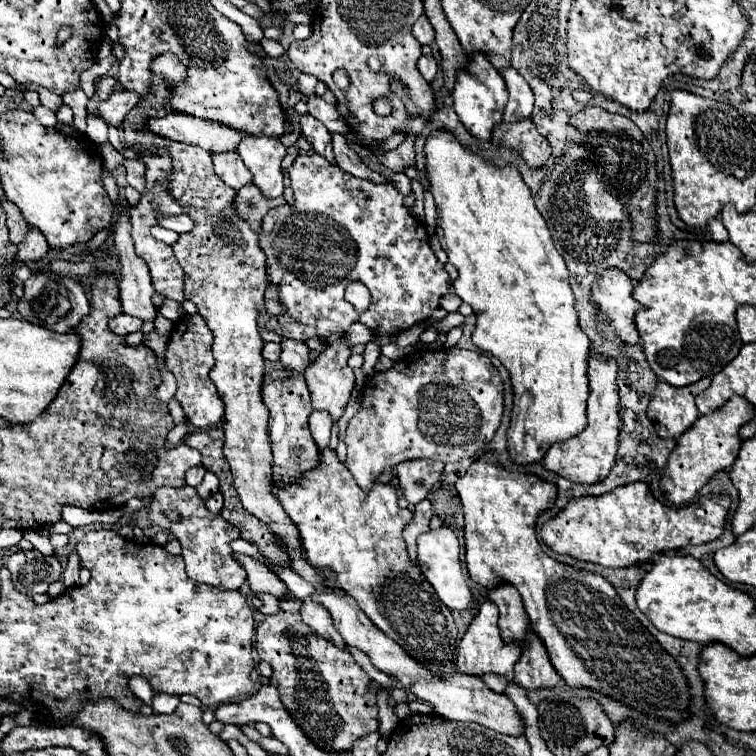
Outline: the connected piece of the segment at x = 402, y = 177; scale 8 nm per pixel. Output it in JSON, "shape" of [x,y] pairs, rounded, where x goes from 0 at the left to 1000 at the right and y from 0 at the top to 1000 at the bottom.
{"shape":[[[522,229],[517,237],[522,249],[532,255],[534,261],[538,261],[544,255],[544,238],[536,229]]]}

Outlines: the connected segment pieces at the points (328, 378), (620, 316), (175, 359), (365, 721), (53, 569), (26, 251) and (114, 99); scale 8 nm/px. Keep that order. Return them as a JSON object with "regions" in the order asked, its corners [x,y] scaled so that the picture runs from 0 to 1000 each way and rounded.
{"regions":[[[[456,452],[456,463],[448,466],[446,476],[419,474],[409,481],[403,492],[414,540],[435,545],[440,558],[446,558],[454,550],[470,508],[467,489],[459,484],[462,471],[464,458]]],[[[816,354],[800,357],[782,381],[784,407],[790,407],[792,426],[806,423],[813,444],[827,455],[845,452],[845,439],[840,434],[837,418],[848,402],[837,394],[835,386],[837,378],[832,365]]],[[[245,415],[229,434],[226,439],[226,450],[221,455],[221,471],[218,471],[218,481],[221,487],[229,492],[229,497],[234,500],[234,521],[231,526],[237,529],[237,534],[242,537],[250,561],[255,561],[258,566],[279,566],[284,563],[298,545],[298,537],[287,521],[284,508],[276,500],[276,492],[284,481],[282,468],[279,468],[279,455],[282,455],[282,444],[279,437],[274,434],[271,423],[263,415]]],[[[385,783],[369,794],[369,810],[351,815],[337,831],[337,860],[361,881],[356,902],[372,915],[372,929],[396,963],[430,992],[462,992],[467,979],[501,963],[499,921],[488,915],[488,894],[459,862],[419,841],[396,812],[398,794]]],[[[25,728],[12,735],[7,751],[15,757],[17,775],[33,788],[60,786],[67,770],[81,767],[81,746],[70,735],[57,735],[49,728]]],[[[41,302],[36,307],[36,312],[33,312],[33,317],[25,323],[22,344],[30,347],[30,349],[36,349],[36,347],[52,347],[62,336],[65,336],[65,325],[60,320],[60,312],[52,304]]],[[[152,119],[142,132],[136,132],[128,143],[128,151],[139,156],[142,164],[157,167],[165,156],[165,151],[184,135],[184,127],[179,122],[165,122],[165,119]]]]}

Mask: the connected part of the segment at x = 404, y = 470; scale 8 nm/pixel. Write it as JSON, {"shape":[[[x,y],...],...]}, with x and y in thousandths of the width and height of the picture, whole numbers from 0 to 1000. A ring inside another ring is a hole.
{"shape":[[[544,608],[522,616],[528,646],[533,648],[541,667],[562,661],[570,643],[581,635],[586,624],[586,611],[581,608]]]}

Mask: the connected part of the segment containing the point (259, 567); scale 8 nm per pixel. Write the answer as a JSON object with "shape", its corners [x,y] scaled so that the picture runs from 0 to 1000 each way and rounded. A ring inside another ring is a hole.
{"shape":[[[311,733],[311,741],[324,751],[327,757],[327,770],[332,775],[332,783],[335,786],[343,786],[343,783],[356,783],[366,791],[372,791],[377,783],[380,783],[380,775],[377,770],[361,759],[348,743],[332,738],[332,735],[324,735],[324,733]]]}

